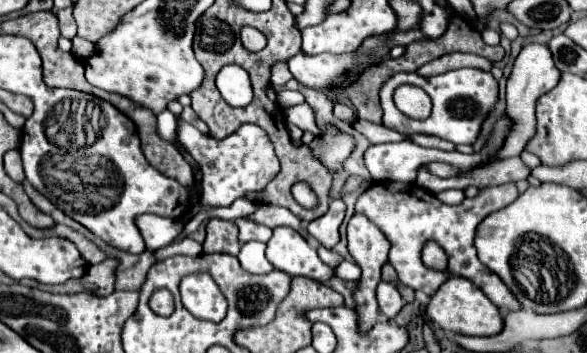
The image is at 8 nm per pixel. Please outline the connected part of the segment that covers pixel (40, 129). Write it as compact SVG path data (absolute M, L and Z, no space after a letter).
M29 71L25 79L37 79L37 83L25 83L25 87L21 87L21 91L29 91L29 99L35 105L35 113L21 129L19 147L29 183L65 215L71 215L107 243L129 253L143 253L143 239L137 235L135 225L137 215L153 213L163 217L181 217L189 207L189 191L149 165L141 151L133 121L119 113L111 103L75 89L49 89L43 83L41 71Z

